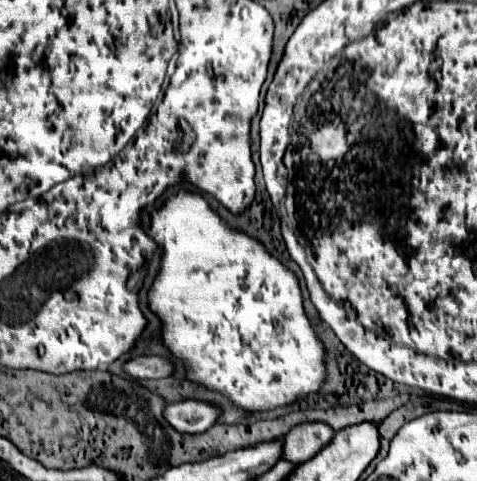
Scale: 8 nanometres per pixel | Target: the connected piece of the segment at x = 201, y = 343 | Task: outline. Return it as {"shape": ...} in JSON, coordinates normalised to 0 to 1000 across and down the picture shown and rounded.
{"shape":[[[379,393],[371,405],[354,410],[329,439],[317,439],[312,447],[312,472],[317,472],[317,493],[338,505],[342,530],[338,530],[338,555],[333,568],[321,580],[321,593],[308,609],[308,630],[312,642],[333,659],[338,667],[338,713],[354,726],[354,734],[375,746],[388,759],[388,788],[430,805],[434,813],[455,813],[472,825],[480,825],[480,834],[488,838],[488,846],[509,850],[518,859],[547,859],[547,854],[572,854],[581,846],[597,846],[610,842],[618,834],[644,830],[648,817],[669,817],[681,788],[686,788],[686,763],[681,763],[681,721],[673,713],[673,705],[665,701],[665,692],[656,688],[656,676],[648,672],[639,642],[635,642],[635,622],[631,622],[631,597],[627,597],[627,580],[623,572],[602,559],[581,534],[572,534],[556,509],[509,484],[497,480],[480,468],[468,464],[468,455],[459,451],[459,443],[451,435],[442,435],[442,426],[426,414],[421,401],[405,401],[405,397],[388,397]]]}

